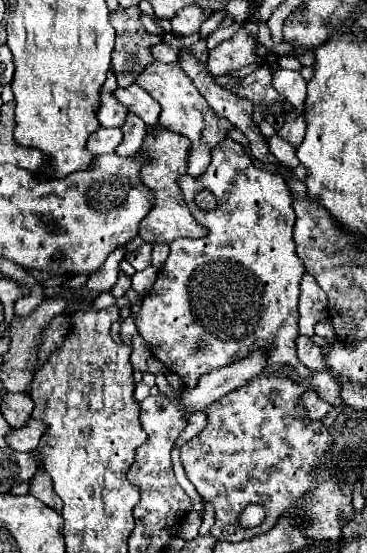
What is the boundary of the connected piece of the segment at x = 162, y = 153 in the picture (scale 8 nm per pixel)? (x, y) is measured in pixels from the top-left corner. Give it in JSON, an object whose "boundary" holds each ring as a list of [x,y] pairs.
{"boundary":[[[156,129],[150,131],[144,139],[142,149],[150,153],[150,157],[154,159],[154,163],[146,165],[142,169],[142,181],[146,187],[150,187],[156,193],[156,203],[154,209],[146,215],[146,219],[142,219],[140,223],[140,237],[146,243],[172,243],[178,237],[206,237],[206,227],[196,223],[196,219],[192,217],[184,197],[182,197],[182,189],[178,187],[178,179],[182,175],[186,175],[188,169],[188,151],[190,151],[192,143],[190,139],[168,131],[168,129]]]}

